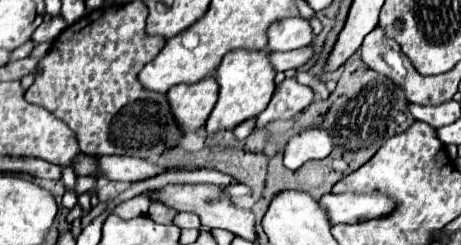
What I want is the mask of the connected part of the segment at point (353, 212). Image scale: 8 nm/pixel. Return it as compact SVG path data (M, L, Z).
M328 193L318 201L318 205L326 211L332 225L358 223L358 221L380 217L380 215L388 215L390 211L394 211L394 201L380 193L370 193L370 195Z

